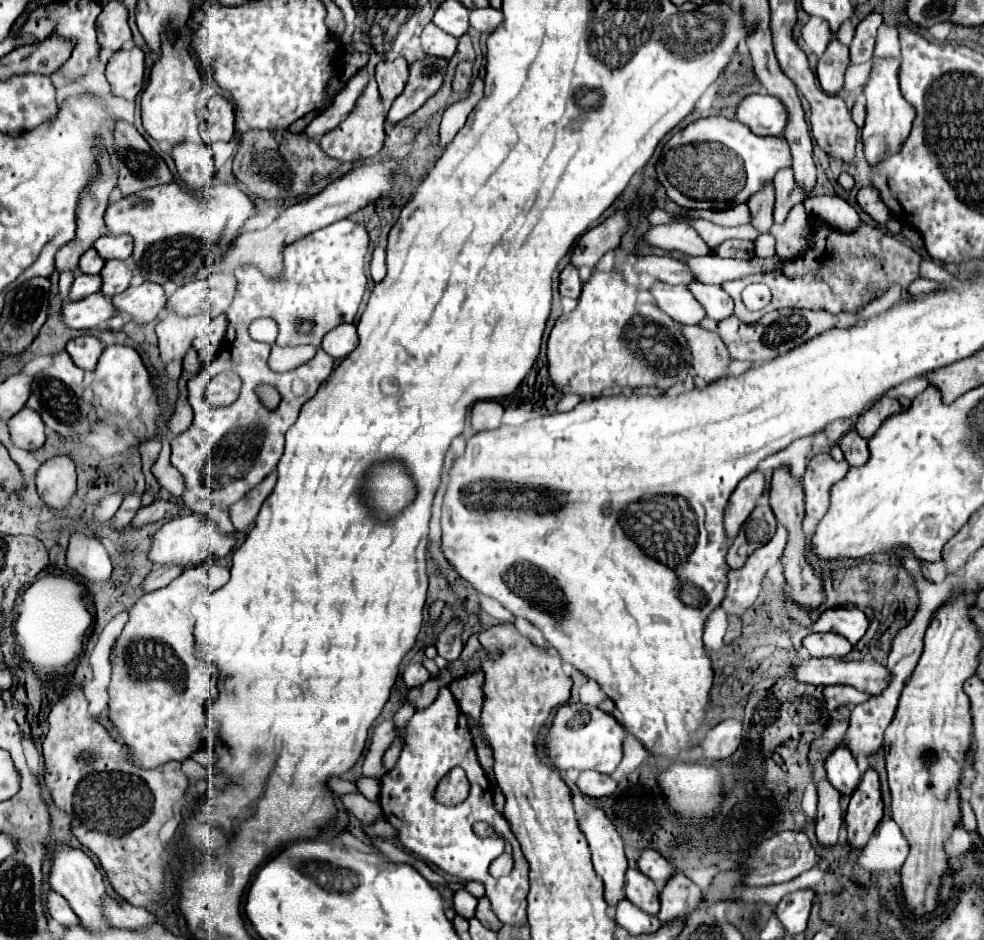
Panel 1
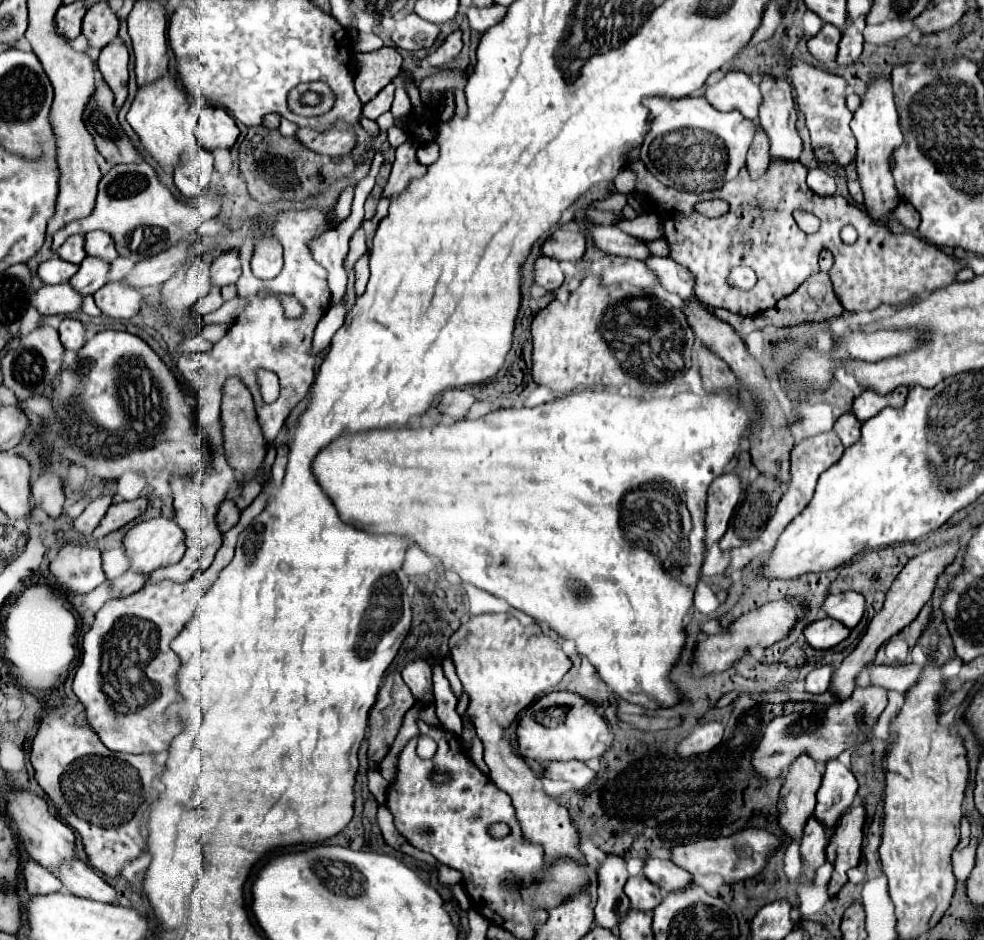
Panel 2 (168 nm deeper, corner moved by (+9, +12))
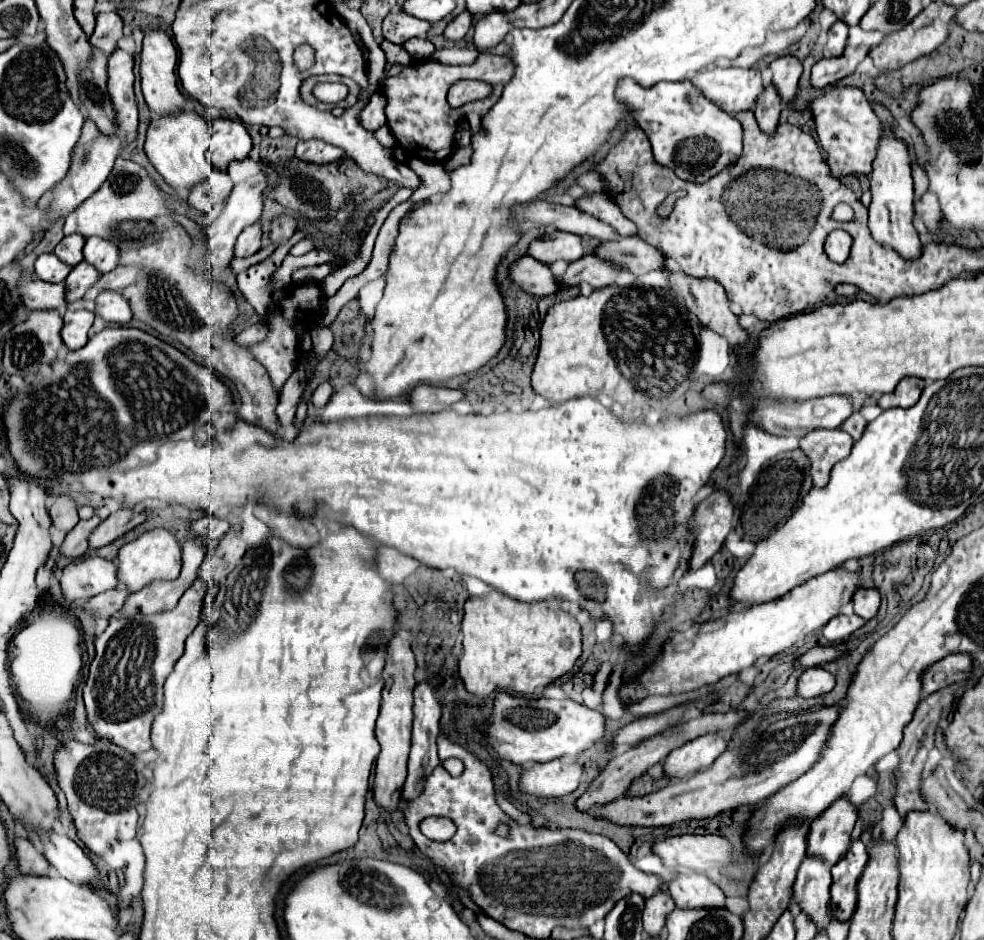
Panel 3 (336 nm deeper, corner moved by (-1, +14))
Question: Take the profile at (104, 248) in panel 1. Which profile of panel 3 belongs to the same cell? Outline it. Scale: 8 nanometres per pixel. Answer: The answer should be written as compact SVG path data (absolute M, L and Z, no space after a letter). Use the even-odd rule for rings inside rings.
M89 237L83 247L83 261L93 265L99 273L113 271L117 267L119 259L119 249L101 237Z

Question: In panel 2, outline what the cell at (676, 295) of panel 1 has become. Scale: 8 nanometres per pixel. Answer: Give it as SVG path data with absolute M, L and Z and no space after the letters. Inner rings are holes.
M613 257L613 267L609 271L603 271L601 279L603 285L629 283L641 289L653 289L659 283L659 279L655 279L655 273L649 271L643 261L625 257Z

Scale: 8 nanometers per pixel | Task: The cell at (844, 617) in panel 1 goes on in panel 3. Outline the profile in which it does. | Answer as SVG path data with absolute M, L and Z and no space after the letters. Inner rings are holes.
M859 589L853 595L853 605L855 605L855 613L865 621L869 621L877 615L877 609L881 605L881 595L877 589Z

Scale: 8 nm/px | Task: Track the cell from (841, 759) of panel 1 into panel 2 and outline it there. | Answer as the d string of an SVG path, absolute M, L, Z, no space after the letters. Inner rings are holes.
M829 759L825 763L823 783L817 791L817 819L833 829L843 815L843 811L853 803L857 793L857 779L849 767L839 763L837 759Z

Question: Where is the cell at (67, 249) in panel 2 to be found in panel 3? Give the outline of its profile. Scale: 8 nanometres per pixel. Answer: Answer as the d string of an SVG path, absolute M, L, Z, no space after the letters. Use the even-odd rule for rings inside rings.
M75 233L75 235L67 235L67 237L63 237L61 243L55 247L55 255L57 255L61 261L65 261L65 265L75 267L77 263L83 261L83 253L81 253L83 245L85 245L85 237L81 237L81 235L77 235L77 233Z

